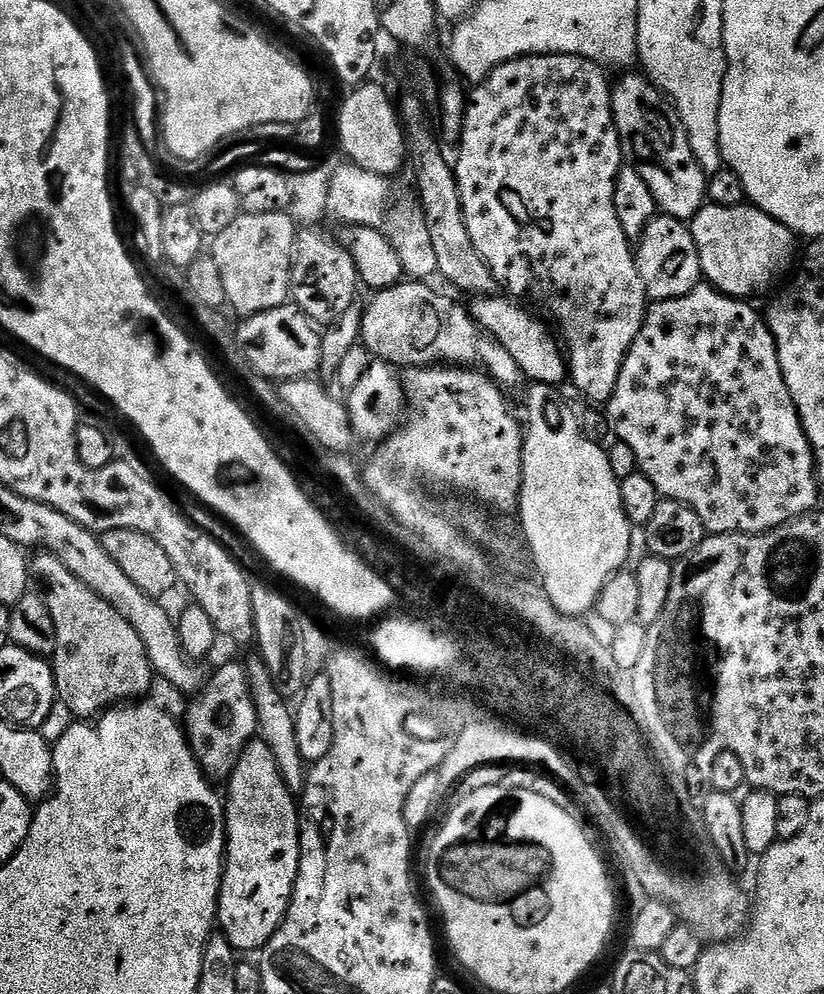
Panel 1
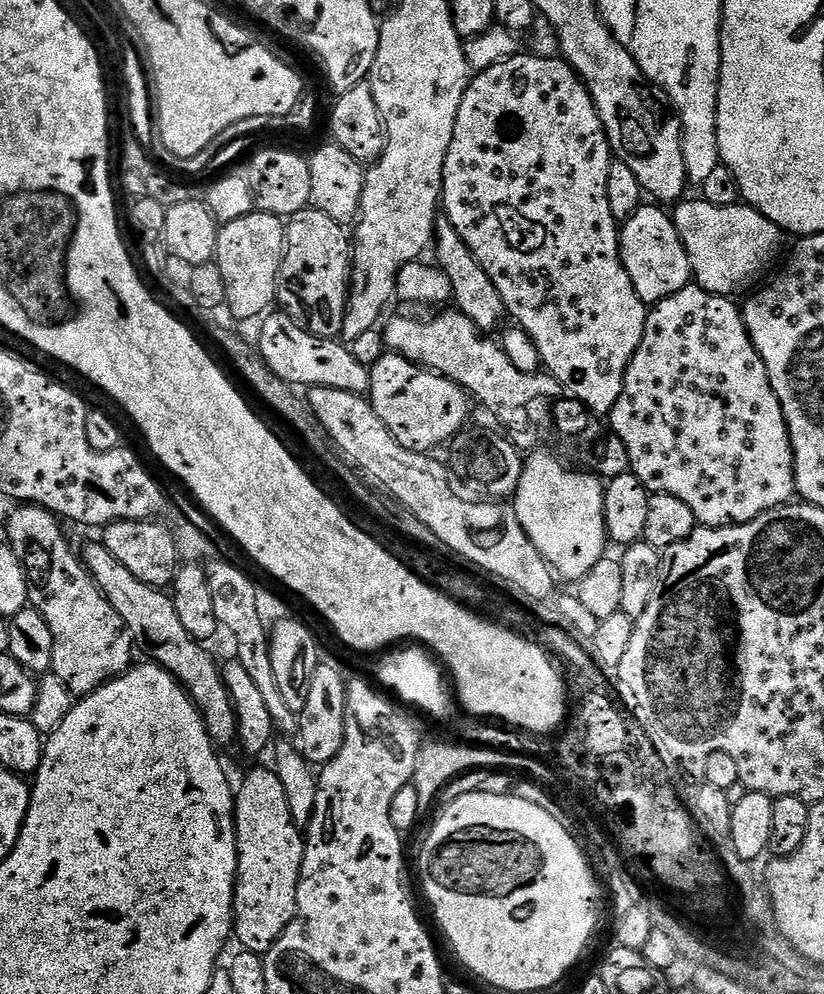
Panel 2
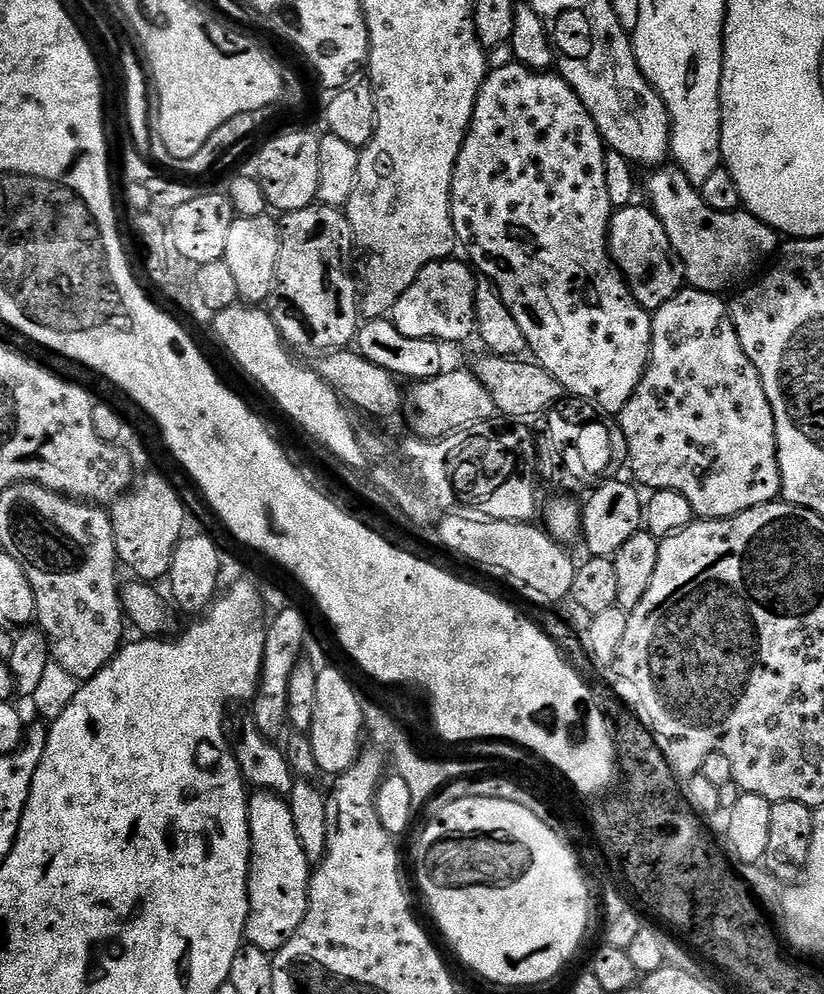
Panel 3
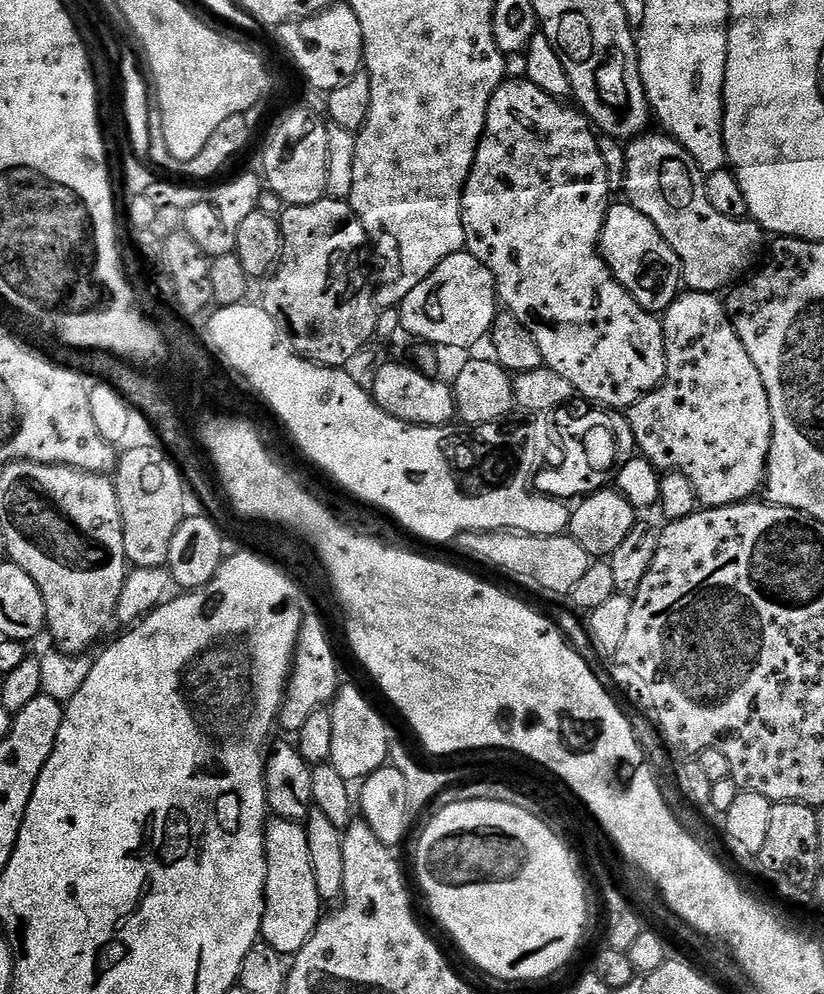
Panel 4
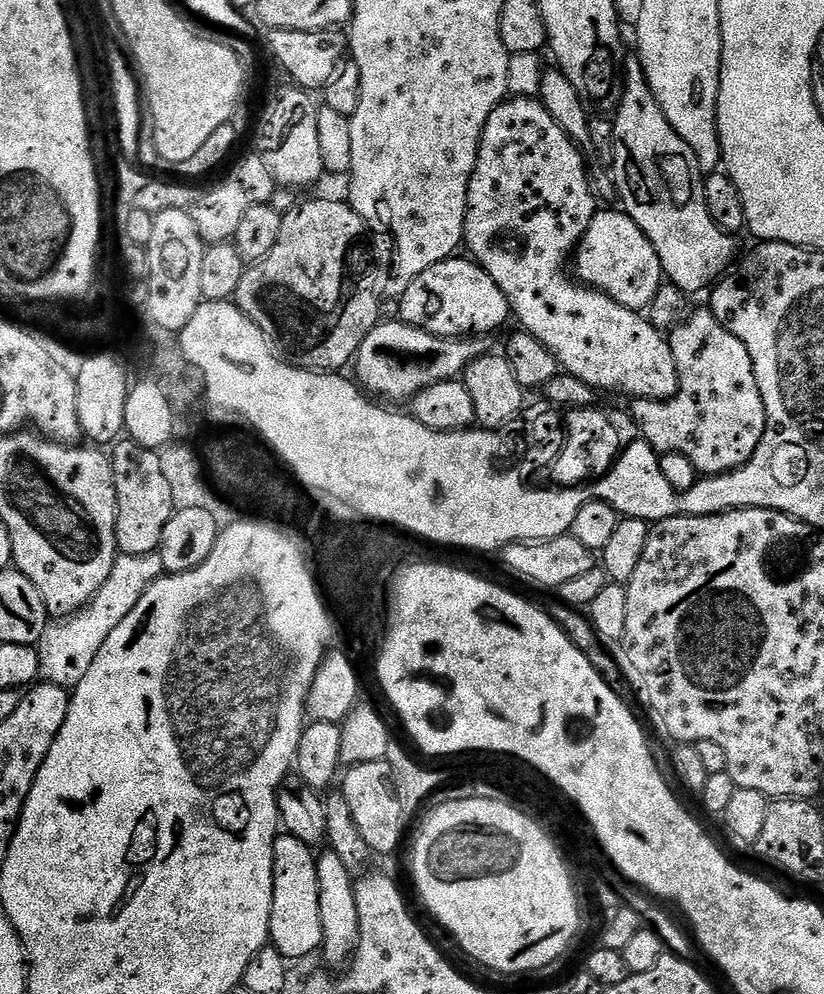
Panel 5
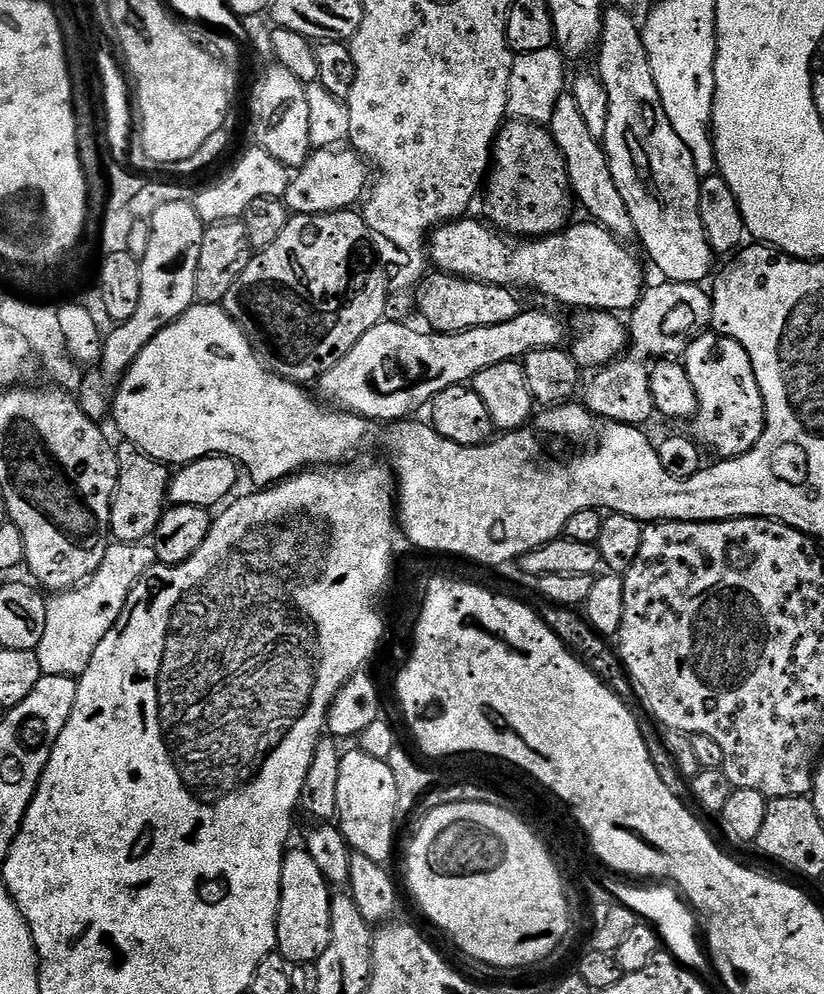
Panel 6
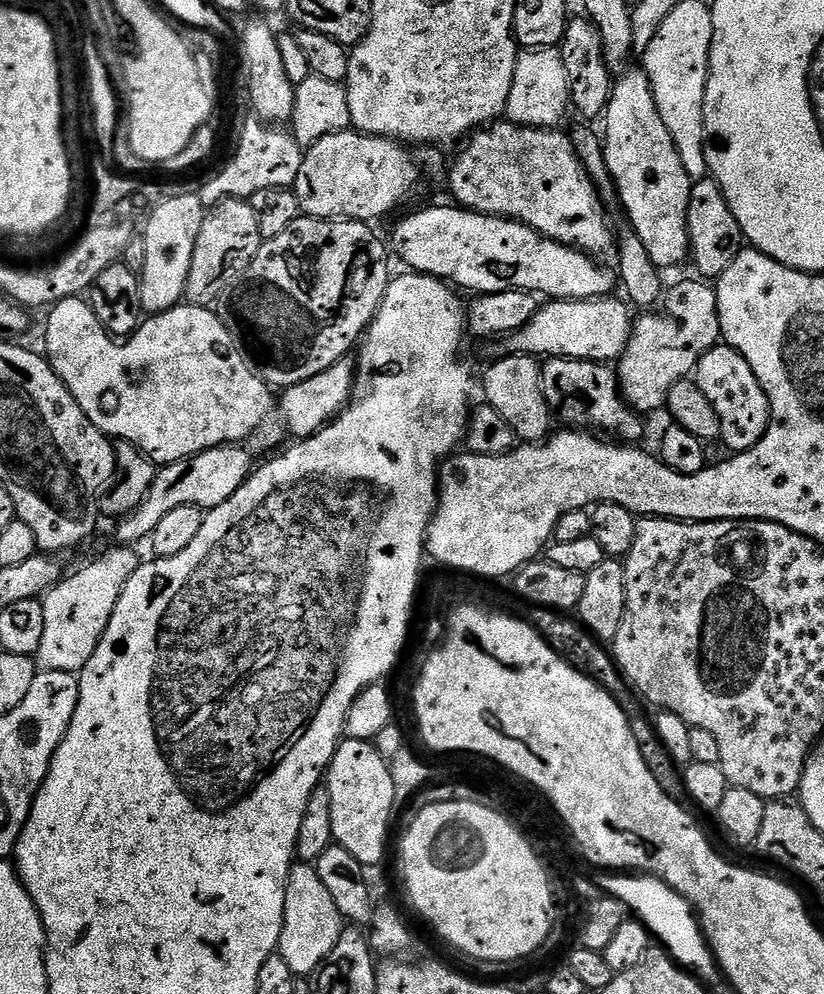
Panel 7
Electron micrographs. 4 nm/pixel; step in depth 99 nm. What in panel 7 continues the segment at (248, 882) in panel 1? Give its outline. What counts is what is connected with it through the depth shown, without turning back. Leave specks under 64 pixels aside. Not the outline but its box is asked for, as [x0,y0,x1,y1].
[278,862,345,978]

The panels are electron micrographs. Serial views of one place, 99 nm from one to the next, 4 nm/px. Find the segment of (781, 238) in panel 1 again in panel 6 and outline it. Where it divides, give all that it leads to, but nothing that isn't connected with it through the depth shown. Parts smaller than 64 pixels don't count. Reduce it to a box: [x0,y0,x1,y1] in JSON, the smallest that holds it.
[598,6,714,284]

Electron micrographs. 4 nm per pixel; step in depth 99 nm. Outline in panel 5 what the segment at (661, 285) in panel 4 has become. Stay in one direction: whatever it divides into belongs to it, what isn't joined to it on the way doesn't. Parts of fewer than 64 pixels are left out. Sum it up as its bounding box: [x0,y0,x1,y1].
[574,210,666,313]

